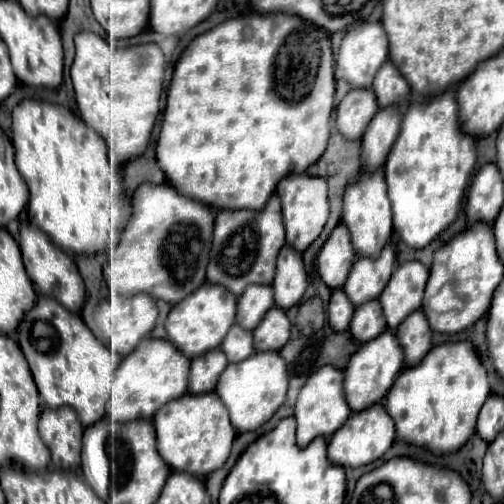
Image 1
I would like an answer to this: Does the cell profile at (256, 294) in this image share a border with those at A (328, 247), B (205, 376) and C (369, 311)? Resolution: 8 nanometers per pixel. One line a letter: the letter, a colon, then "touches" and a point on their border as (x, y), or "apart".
A: apart
B: apart
C: apart

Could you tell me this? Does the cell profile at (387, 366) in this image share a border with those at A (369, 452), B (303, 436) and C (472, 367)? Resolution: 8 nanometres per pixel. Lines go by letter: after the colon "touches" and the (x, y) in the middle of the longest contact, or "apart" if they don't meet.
A: touches (367, 406)
B: touches (345, 392)
C: touches (392, 383)

